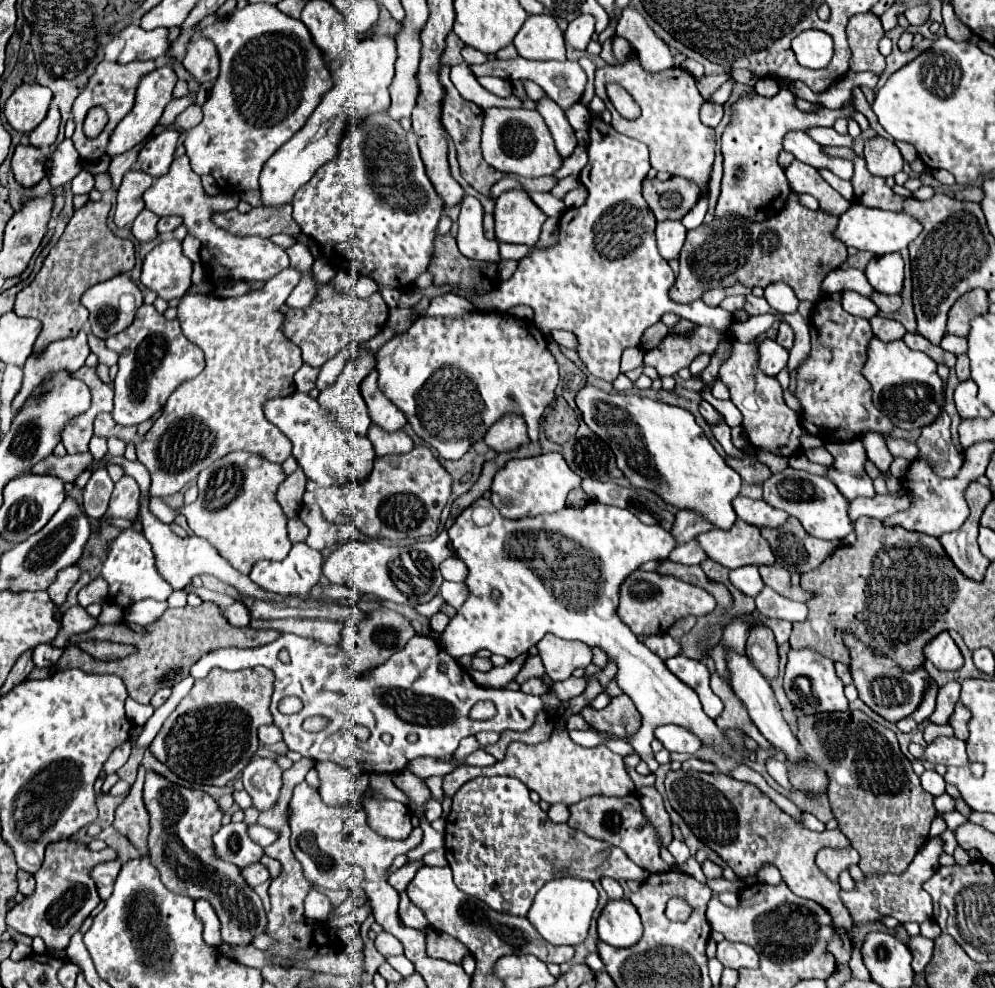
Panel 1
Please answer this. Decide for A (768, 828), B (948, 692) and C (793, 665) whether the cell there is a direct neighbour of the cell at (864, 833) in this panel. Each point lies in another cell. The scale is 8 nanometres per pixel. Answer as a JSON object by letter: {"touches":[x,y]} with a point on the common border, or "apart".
{"A":{"touches":[845,835]},"B":"apart","C":{"touches":[819,711]}}

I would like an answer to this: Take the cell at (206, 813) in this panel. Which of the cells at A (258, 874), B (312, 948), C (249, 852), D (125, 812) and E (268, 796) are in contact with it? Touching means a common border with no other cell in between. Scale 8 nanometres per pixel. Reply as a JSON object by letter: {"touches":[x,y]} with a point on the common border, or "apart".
{"A":{"touches":[245,879]},"B":{"touches":[266,922]},"C":{"touches":[218,854]},"D":{"touches":[147,814]},"E":"apart"}

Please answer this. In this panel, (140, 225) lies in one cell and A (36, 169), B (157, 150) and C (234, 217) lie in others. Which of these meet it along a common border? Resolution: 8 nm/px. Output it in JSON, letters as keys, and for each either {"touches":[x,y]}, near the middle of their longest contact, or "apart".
{"A":"apart","B":"apart","C":"apart"}

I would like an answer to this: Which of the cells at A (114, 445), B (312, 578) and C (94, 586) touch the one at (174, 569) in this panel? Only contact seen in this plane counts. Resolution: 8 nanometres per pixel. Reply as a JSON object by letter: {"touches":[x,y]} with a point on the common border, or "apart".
{"A":{"touches":[112,457]},"B":{"touches":[270,591]},"C":"apart"}

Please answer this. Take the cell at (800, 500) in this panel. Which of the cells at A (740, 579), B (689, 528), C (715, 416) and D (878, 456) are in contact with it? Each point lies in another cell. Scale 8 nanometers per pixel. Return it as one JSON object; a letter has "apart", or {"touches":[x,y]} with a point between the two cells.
{"A":"apart","B":"apart","C":"apart","D":"apart"}

